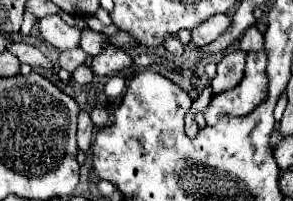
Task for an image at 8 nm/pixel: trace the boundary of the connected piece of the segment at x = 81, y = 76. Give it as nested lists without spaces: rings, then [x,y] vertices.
[[[81,65],[81,67],[77,67],[77,69],[73,71],[73,79],[75,79],[79,85],[87,85],[87,83],[91,83],[93,73],[91,73],[91,69],[89,69],[87,65]]]

